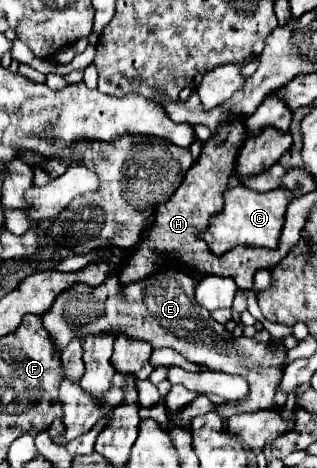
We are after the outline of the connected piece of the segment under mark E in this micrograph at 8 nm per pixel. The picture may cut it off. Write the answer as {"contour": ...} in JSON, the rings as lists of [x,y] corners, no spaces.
{"contour":[[[164,269],[158,271],[156,275],[150,275],[144,281],[136,281],[130,283],[128,287],[120,287],[118,277],[114,273],[110,273],[106,277],[104,283],[100,283],[98,287],[90,287],[88,283],[76,283],[68,289],[64,289],[52,303],[52,307],[42,315],[42,323],[44,329],[48,331],[52,345],[58,351],[64,351],[66,345],[72,339],[80,339],[84,341],[90,335],[104,335],[104,333],[114,333],[114,335],[126,335],[132,341],[142,341],[142,343],[150,343],[152,347],[170,347],[176,349],[180,355],[184,355],[188,361],[194,361],[198,365],[206,365],[212,371],[224,371],[230,375],[240,375],[248,381],[250,392],[246,397],[246,401],[240,403],[242,411],[258,411],[258,409],[274,409],[274,401],[272,401],[272,393],[276,391],[276,383],[280,381],[280,365],[284,363],[284,355],[287,349],[283,345],[279,345],[275,349],[267,346],[270,340],[270,333],[263,329],[254,337],[232,337],[232,333],[228,333],[224,329],[224,337],[222,337],[222,327],[218,321],[214,321],[210,317],[208,311],[204,311],[204,307],[200,307],[194,299],[194,287],[196,281],[184,273],[184,271],[172,271],[172,269]]]}

